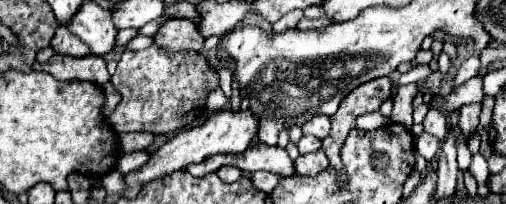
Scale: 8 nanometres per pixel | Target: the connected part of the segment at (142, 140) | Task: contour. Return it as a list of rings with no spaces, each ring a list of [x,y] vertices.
[[[119,133],[121,151],[141,151],[153,143],[151,133]]]

